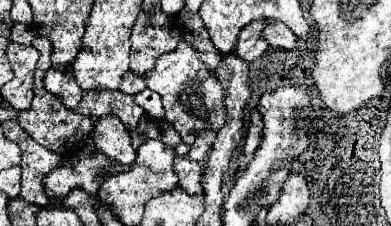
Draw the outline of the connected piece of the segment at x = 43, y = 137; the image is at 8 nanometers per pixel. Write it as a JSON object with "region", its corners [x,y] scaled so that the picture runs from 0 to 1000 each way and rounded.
{"region":[[[95,159],[84,186],[79,186],[84,212],[100,221],[100,274],[95,274],[95,301],[90,301],[90,372],[84,372],[84,451],[79,451],[79,478],[64,487],[64,496],[49,496],[49,558],[90,619],[100,628],[105,646],[136,664],[136,673],[151,673],[151,681],[171,681],[202,619],[212,619],[223,593],[233,593],[243,540],[238,522],[223,522],[212,504],[197,504],[197,496],[182,496],[171,478],[161,478],[161,460],[151,460],[151,442],[141,442],[110,381],[110,327],[130,301],[130,186],[110,159]]]}

